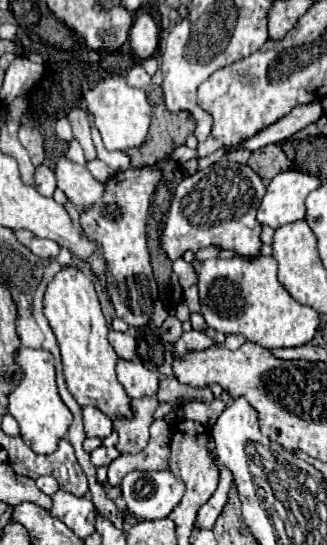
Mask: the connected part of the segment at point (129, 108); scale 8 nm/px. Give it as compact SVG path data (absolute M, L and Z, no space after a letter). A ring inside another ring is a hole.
M108 76L92 86L83 96L86 110L94 116L94 126L100 130L104 146L108 150L128 150L140 146L146 140L150 126L150 104L146 92L140 88L130 88L122 76Z

